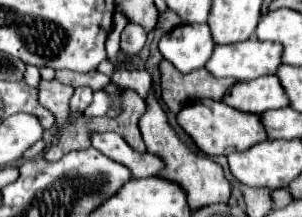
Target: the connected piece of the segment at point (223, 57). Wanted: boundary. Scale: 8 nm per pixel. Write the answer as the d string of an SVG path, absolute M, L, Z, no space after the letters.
M248 39L234 45L216 45L206 69L214 77L234 77L250 81L262 75L274 75L282 63L282 45L272 41Z

